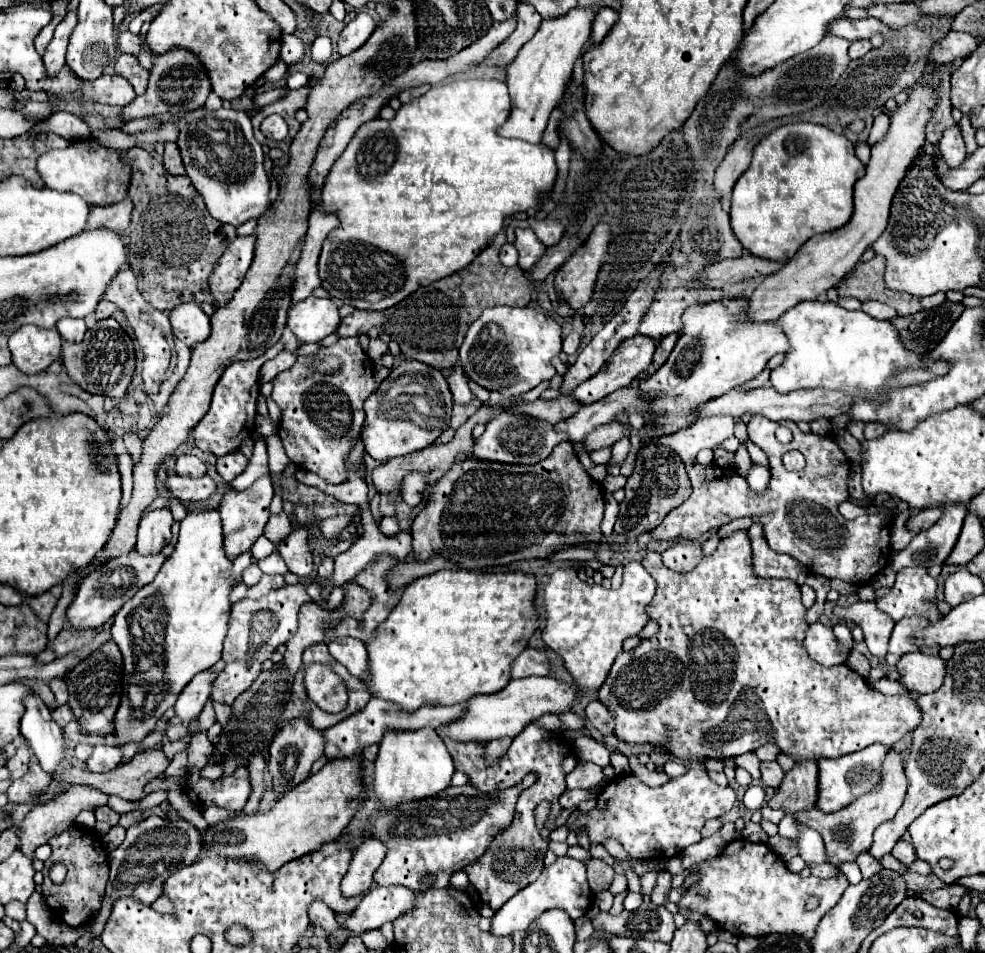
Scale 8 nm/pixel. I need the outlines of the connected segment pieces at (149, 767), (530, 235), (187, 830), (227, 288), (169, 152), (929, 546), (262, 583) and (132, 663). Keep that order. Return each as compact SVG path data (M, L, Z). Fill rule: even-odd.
M151 750L151 752L137 754L131 762L121 764L119 768L115 768L115 770L109 772L109 774L93 774L93 772L89 772L89 770L71 766L71 768L67 768L67 770L61 774L59 780L53 780L43 792L37 792L37 802L47 802L47 800L59 796L61 792L65 792L65 790L71 788L71 786L89 786L89 788L95 788L95 790L105 792L107 796L119 796L119 798L123 798L123 800L137 802L137 800L141 800L141 796L143 796L145 784L149 784L159 772L163 772L163 770L167 768L167 764L169 764L169 762L167 762L167 758L165 758L163 752Z
M517 228L515 230L515 248L517 248L517 252L519 252L519 262L517 262L517 266L521 268L521 270L531 270L533 268L533 264L537 264L537 260L545 254L545 246L537 240L537 236L535 236L535 232L531 230L531 228L527 228L527 230L521 230L521 228Z
M149 816L127 830L123 844L111 852L111 878L107 884L107 896L113 900L121 896L133 896L145 904L153 904L161 892L165 880L179 868L193 864L203 850L201 832L187 820L171 822L167 818Z
M241 236L235 238L223 256L215 262L215 268L209 276L209 290L215 296L215 308L225 306L233 298L245 272L251 266L253 252L255 236Z
M173 142L164 144L163 163L169 174L173 176L183 176L185 168L181 156L179 156L179 148Z
M945 504L943 516L927 530L913 536L913 540L899 552L891 556L891 570L899 572L907 566L935 566L943 564L945 558L951 554L963 520L967 516L967 508L961 504Z
M263 574L261 580L247 590L245 598L261 598L261 596L265 596L271 588L281 588L281 586L285 586L285 580L282 575Z
M205 510L201 514L187 514L181 520L181 530L177 546L167 562L161 566L155 580L143 586L123 608L115 614L111 628L113 640L123 654L123 694L119 708L115 712L115 746L125 746L129 742L141 742L147 734L153 732L157 720L171 708L181 694L181 690L191 682L191 678L211 668L221 658L223 638L227 636L227 620L231 612L229 594L231 594L231 566L233 562L225 556L223 550L223 532L221 532L221 514L217 510ZM161 614L165 614L163 634L161 634ZM147 656L153 658L147 658Z

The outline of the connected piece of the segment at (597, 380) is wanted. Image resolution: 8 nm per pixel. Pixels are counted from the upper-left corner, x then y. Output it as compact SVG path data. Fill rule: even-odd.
M641 334L625 340L617 352L613 352L605 368L601 368L597 376L579 384L573 396L581 404L593 404L619 388L631 386L635 376L651 366L655 346L655 340L649 340L649 336Z

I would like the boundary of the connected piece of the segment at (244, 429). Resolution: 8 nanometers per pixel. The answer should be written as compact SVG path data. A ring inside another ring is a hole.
M277 342L269 352L265 352L263 356L255 358L255 360L245 360L245 362L237 362L231 364L221 380L217 382L217 388L213 392L213 402L209 412L203 416L203 420L193 428L193 438L197 448L205 450L205 452L213 452L215 456L225 456L229 452L239 450L241 442L253 434L255 430L255 402L259 396L259 368L275 358L279 352L283 350L283 342Z

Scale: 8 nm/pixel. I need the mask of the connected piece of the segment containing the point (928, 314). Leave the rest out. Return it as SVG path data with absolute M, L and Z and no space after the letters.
M945 302L931 310L921 310L913 316L897 316L889 322L899 332L901 342L907 350L927 354L931 352L937 342L943 340L943 336L949 332L949 328L955 324L955 320L961 316L963 306Z

